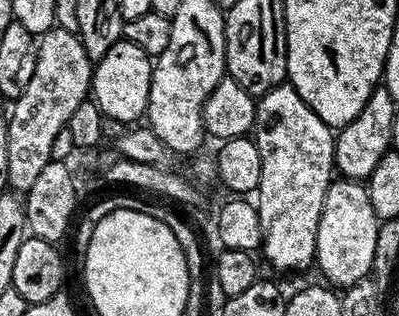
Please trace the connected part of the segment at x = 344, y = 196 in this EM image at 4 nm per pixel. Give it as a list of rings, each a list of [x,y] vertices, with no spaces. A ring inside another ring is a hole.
[[[336,178],[327,187],[325,201],[321,209],[321,221],[317,225],[317,245],[315,246],[314,262],[319,263],[319,271],[326,282],[335,289],[346,289],[372,274],[374,253],[376,252],[380,219],[373,213],[373,201],[369,201],[369,193],[362,182],[354,179]]]

